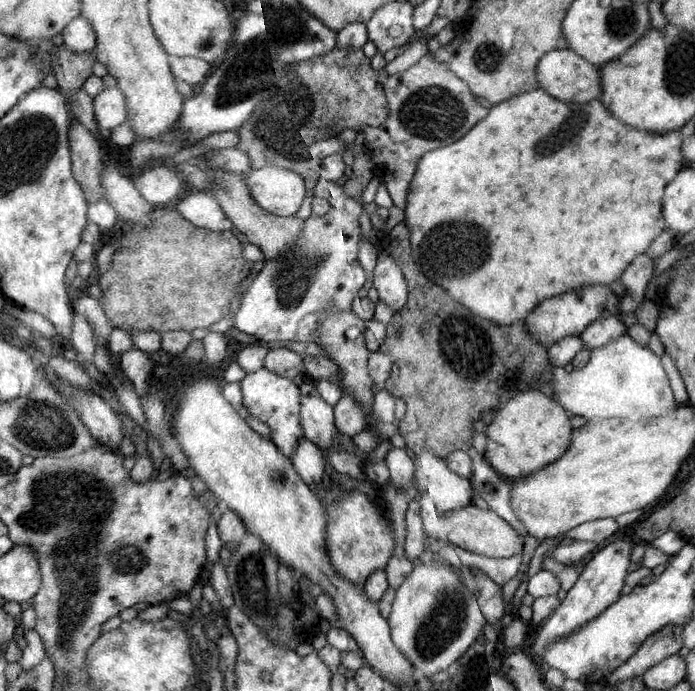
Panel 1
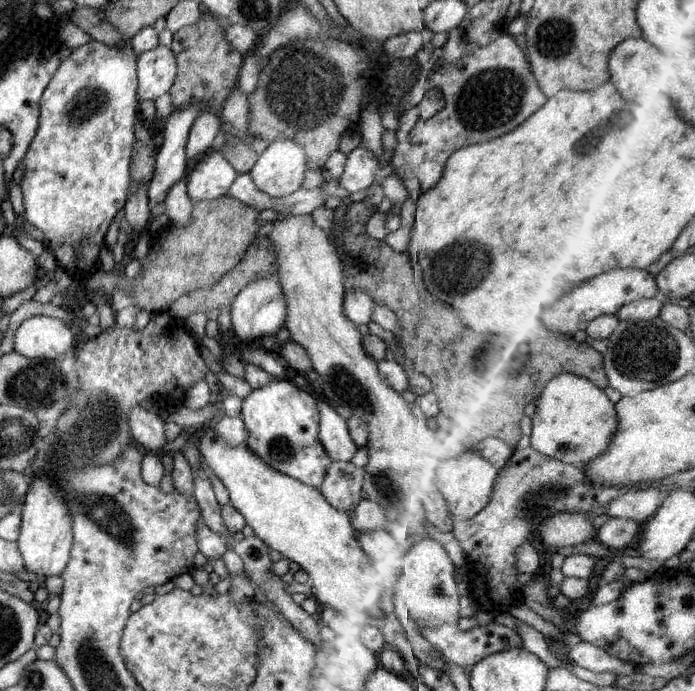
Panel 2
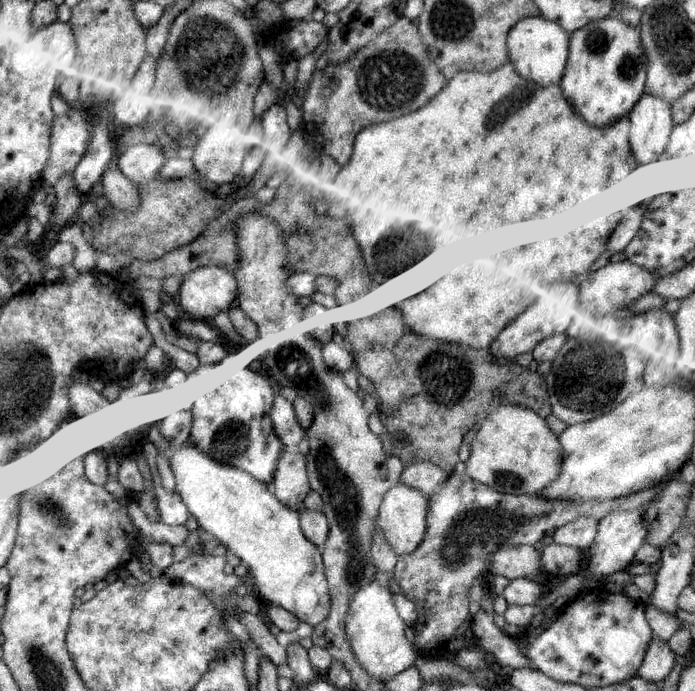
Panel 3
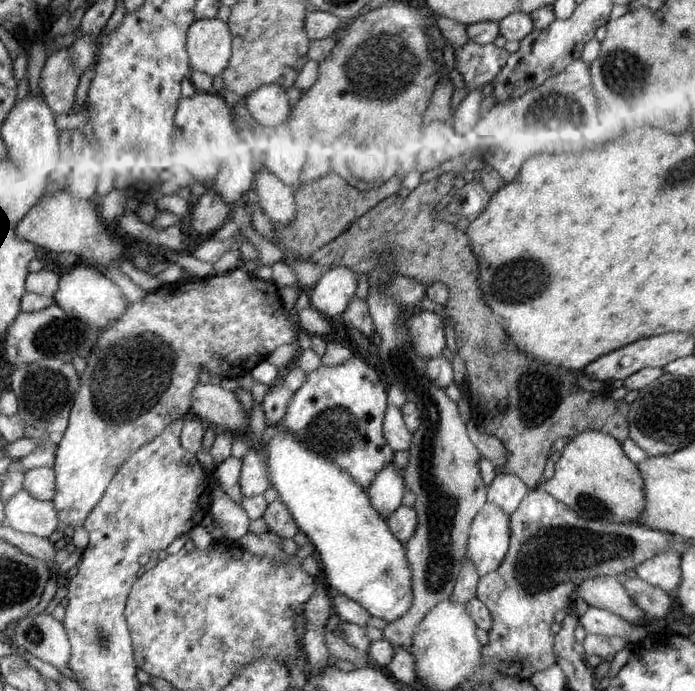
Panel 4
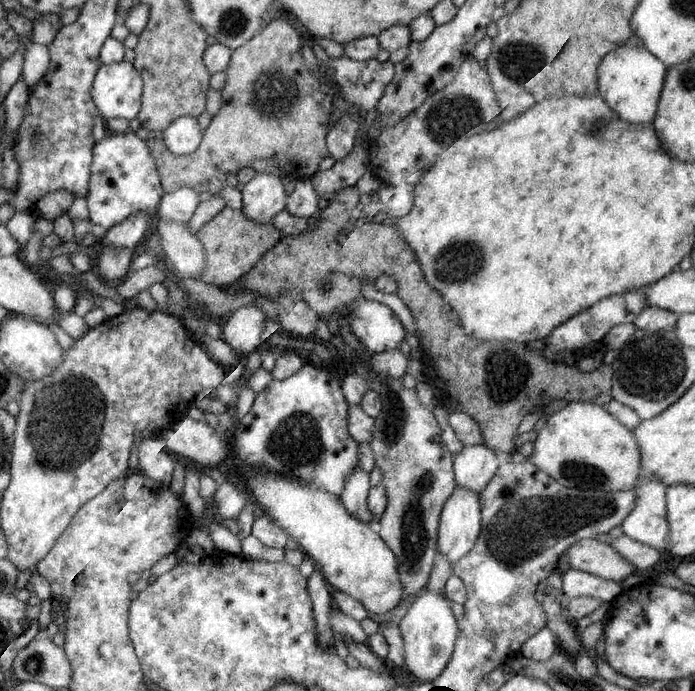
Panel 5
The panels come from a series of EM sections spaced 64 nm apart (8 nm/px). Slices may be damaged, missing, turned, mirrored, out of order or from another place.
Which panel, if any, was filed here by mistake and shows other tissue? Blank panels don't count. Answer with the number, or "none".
none

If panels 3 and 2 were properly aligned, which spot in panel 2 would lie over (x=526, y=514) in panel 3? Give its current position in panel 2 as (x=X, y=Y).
(x=589, y=484)

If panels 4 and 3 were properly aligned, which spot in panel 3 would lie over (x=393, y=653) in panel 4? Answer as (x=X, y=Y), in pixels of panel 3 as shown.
(x=328, y=655)

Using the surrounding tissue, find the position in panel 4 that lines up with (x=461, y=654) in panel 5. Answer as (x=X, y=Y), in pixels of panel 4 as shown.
(x=472, y=674)

